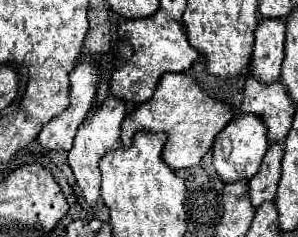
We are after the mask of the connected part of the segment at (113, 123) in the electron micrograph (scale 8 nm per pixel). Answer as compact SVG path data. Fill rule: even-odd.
M108 97L104 105L100 105L98 109L94 109L88 119L80 125L76 137L74 137L74 145L72 149L68 151L68 165L72 167L74 171L74 177L82 189L82 195L84 195L84 201L90 209L94 209L98 205L98 199L100 199L100 159L108 153L108 151L114 151L122 145L122 139L120 139L120 123L126 115L126 105L120 101L120 99L112 99Z

